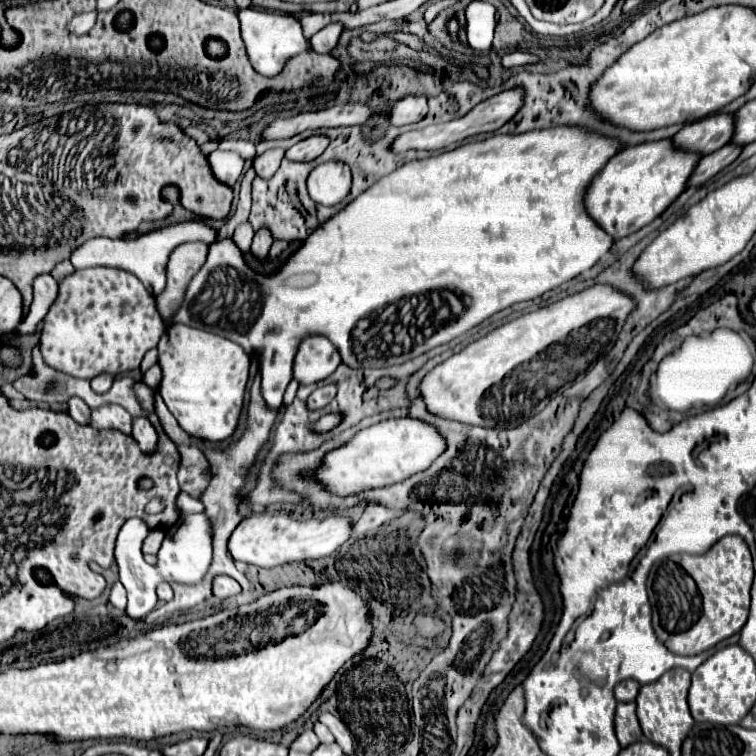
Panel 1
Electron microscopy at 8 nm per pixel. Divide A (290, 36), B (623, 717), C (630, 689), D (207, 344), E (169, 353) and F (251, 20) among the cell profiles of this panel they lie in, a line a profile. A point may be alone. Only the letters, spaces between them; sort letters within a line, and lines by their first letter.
A F
B
C
D E

